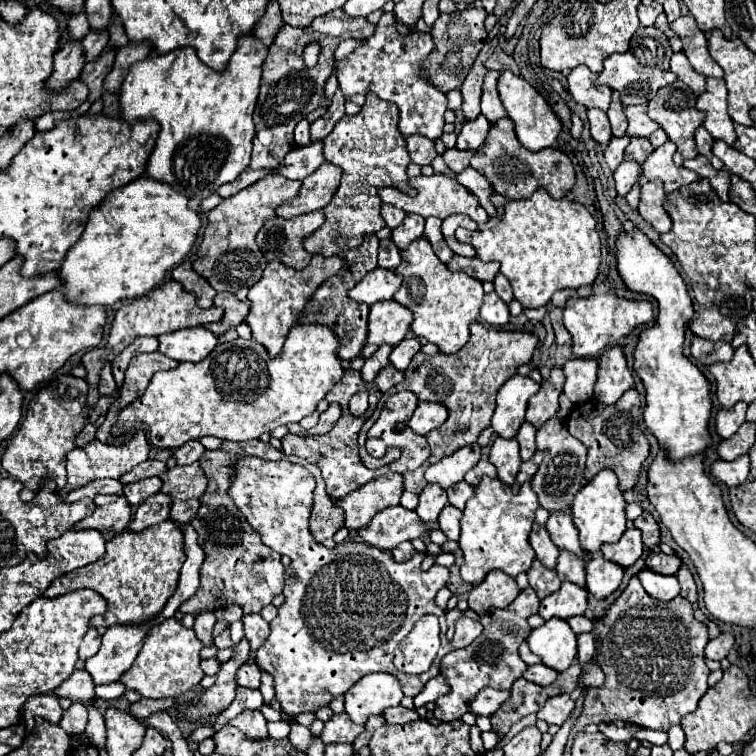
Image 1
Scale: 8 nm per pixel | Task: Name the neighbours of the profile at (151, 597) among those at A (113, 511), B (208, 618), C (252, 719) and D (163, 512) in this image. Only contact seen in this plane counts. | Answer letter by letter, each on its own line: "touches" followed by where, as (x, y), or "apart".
A: touches (116, 535)
B: apart
C: apart
D: touches (147, 527)

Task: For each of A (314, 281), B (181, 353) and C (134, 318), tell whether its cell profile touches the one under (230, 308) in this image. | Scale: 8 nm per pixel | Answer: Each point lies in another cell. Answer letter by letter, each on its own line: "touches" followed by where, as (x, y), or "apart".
A: touches (247, 312)
B: touches (211, 331)
C: touches (221, 316)

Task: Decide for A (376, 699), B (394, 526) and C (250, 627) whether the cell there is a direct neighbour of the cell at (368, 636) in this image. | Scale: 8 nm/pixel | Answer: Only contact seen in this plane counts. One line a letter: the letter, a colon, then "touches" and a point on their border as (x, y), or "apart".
A: touches (377, 672)
B: touches (373, 545)
C: touches (265, 638)

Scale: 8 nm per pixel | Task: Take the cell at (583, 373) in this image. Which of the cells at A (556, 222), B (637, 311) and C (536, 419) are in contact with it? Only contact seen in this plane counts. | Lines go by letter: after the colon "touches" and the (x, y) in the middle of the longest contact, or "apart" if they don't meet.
A: apart
B: touches (585, 357)
C: touches (564, 379)

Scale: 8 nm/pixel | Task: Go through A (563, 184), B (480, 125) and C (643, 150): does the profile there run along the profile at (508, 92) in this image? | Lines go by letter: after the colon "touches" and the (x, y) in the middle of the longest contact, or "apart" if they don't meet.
A: touches (522, 143)
B: apart
C: apart

